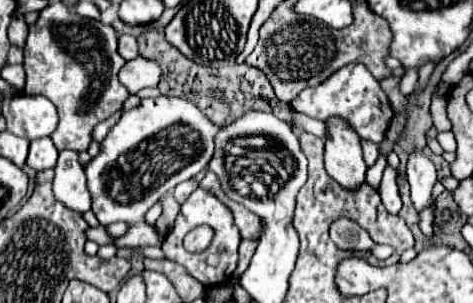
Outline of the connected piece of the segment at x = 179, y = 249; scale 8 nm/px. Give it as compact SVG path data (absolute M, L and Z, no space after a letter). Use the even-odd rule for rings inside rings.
M198 187L182 203L180 215L176 217L172 231L166 235L166 239L162 243L162 251L164 251L166 259L170 259L174 263L180 263L188 271L188 275L198 279L204 287L212 287L212 285L222 285L224 281L228 281L232 277L232 273L236 269L236 263L238 263L238 245L240 245L240 233L238 233L238 229L232 221L230 209L222 201L218 201L210 191ZM202 223L208 223L214 229L214 239L208 245L208 249L204 249L202 253L188 253L182 245L182 239L188 231L192 231L194 227L198 227Z

